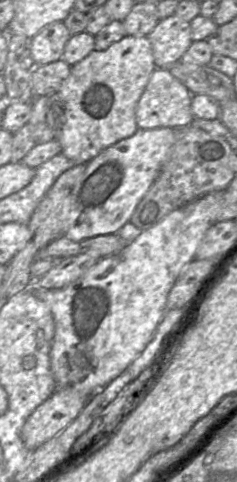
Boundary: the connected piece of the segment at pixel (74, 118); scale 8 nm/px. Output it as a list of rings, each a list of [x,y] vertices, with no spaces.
[[[126,35],[105,50],[94,49],[71,66],[68,77],[56,93],[64,114],[57,140],[63,154],[75,164],[86,164],[106,148],[131,137],[138,130],[136,107],[155,70],[148,37]]]

